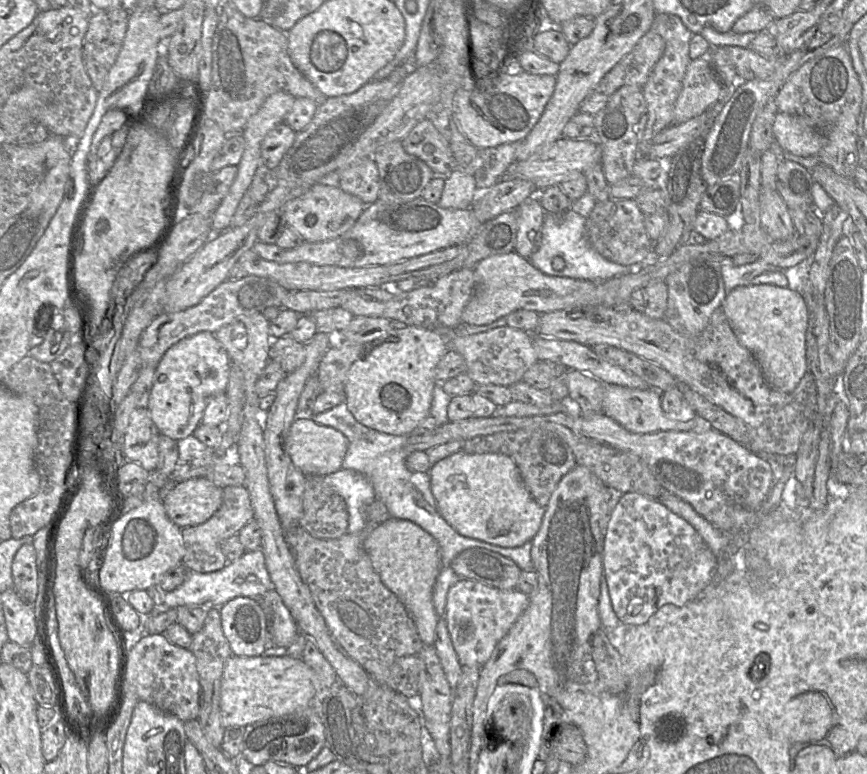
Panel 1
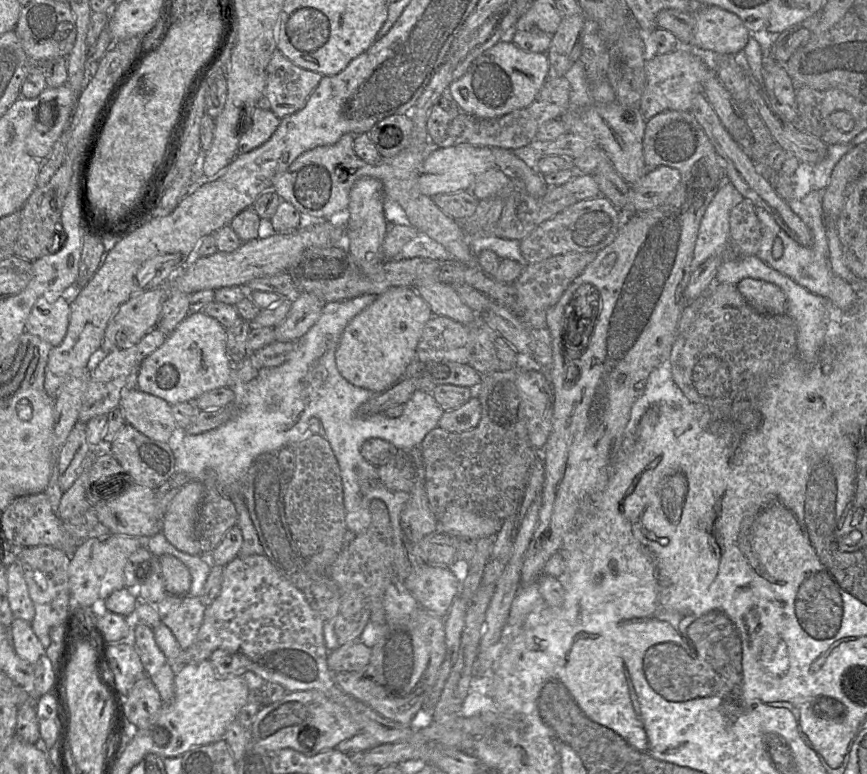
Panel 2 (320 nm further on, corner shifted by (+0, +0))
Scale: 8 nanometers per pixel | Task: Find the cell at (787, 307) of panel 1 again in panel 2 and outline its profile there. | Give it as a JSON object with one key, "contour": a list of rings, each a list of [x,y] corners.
{"contour":[[[745,278],[737,284],[744,299],[759,313],[783,315],[787,301],[784,292],[776,285],[753,278]]]}

